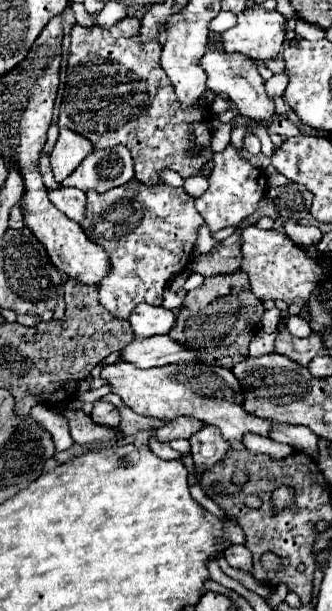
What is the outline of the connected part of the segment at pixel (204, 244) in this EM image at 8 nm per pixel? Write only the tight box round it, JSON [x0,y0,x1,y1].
[193,223,216,254]

